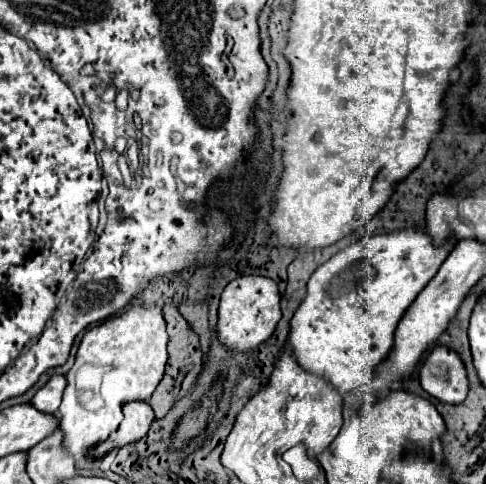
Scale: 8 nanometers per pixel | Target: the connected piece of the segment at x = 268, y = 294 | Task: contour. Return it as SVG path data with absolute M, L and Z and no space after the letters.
M240 276L232 280L222 292L218 308L218 324L216 324L218 342L224 348L228 348L228 352L234 354L252 352L272 336L280 318L282 310L280 310L278 284L266 276Z

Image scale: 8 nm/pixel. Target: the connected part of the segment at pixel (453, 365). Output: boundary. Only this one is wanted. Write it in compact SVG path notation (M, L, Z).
M438 346L430 354L430 390L440 402L460 404L468 396L468 378L458 354L446 346Z

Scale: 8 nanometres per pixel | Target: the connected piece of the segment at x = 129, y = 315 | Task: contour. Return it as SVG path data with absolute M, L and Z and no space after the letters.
M132 306L118 318L110 318L110 320L90 328L84 334L84 338L78 346L76 364L66 374L68 386L64 390L64 400L58 410L58 416L62 416L60 430L64 436L62 448L66 450L66 454L86 456L94 446L108 440L110 432L118 428L118 424L122 422L122 406L126 402L148 400L152 396L154 388L158 386L158 382L164 374L164 366L168 360L166 342L168 342L166 322L164 322L160 308L146 308L146 306Z

